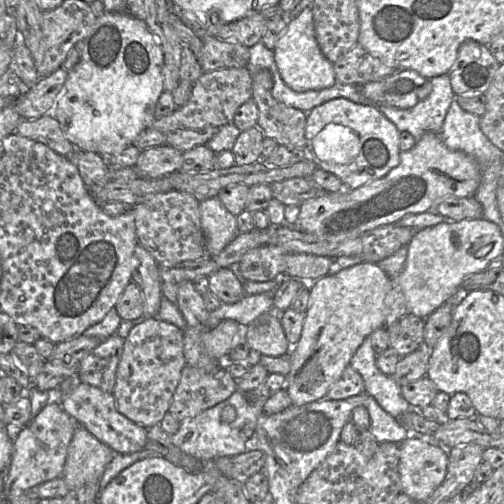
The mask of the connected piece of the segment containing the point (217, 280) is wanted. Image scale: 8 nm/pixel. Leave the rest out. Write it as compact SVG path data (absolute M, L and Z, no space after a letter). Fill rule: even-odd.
M235 267L219 268L208 277L209 291L224 304L239 301L244 293L243 282Z

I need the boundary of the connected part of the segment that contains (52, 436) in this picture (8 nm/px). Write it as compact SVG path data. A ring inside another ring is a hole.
M57 400L49 401L26 426L15 431L13 455L2 493L33 491L46 481L62 477L68 447L78 427L79 423L63 410Z

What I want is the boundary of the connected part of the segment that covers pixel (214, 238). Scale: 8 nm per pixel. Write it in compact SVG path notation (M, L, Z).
M217 197L200 201L200 219L209 257L219 254L237 235L236 216Z

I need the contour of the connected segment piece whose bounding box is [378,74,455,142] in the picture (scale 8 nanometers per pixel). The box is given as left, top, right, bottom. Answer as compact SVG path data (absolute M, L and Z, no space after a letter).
M449 74L430 79L432 91L427 98L409 109L392 106L378 106L396 127L411 133L417 142L427 132L441 135L444 120L455 98Z

